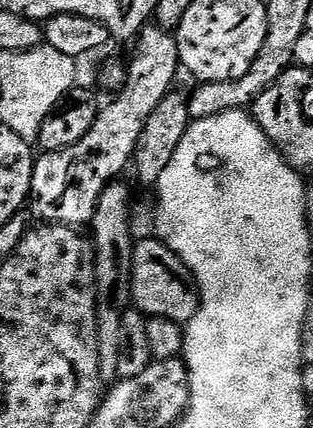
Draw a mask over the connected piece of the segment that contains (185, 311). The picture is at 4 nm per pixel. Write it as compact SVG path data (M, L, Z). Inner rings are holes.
M159 238L140 239L133 249L131 306L145 317L157 315L186 325L200 312L200 296L187 265Z

